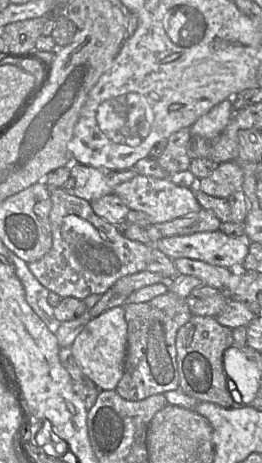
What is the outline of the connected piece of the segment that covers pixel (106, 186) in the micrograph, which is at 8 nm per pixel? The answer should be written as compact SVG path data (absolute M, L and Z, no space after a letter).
M77 162L70 165L70 175L76 180L73 189L58 188L69 195L75 195L92 202L105 195L113 194L114 188L136 175L133 168L115 171L107 168L95 168Z

